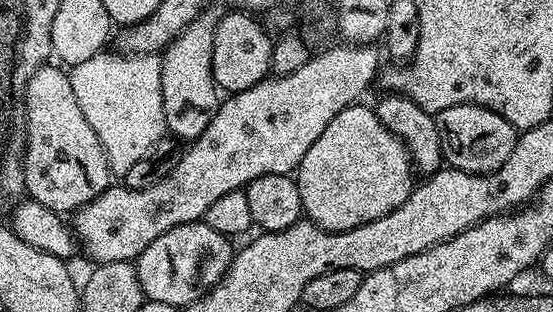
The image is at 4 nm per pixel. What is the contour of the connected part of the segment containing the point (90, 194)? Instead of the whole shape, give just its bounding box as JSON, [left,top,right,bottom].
[23,65,113,212]

